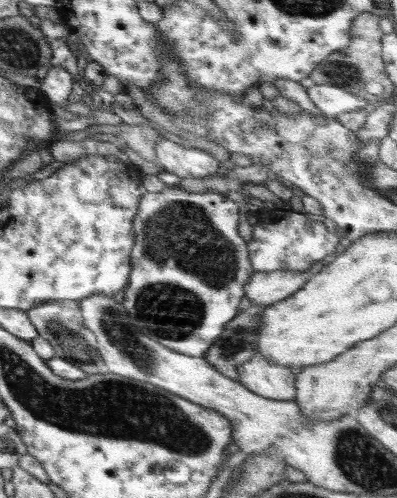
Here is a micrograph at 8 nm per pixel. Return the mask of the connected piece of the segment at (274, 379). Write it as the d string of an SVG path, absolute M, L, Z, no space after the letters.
M256 356L236 366L236 371L238 382L254 394L270 400L293 400L296 396L296 375L286 366Z

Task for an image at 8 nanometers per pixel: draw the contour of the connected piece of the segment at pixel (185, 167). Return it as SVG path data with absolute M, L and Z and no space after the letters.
M164 138L156 141L154 150L164 170L176 173L181 179L204 178L221 172L220 162L198 148L178 145Z

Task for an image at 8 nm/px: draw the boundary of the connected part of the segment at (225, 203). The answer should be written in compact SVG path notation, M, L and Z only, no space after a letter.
M167 187L162 192L146 193L141 195L137 208L136 216L133 218L133 227L135 233L134 246L131 248L130 263L131 271L129 284L125 291L123 300L124 308L128 313L131 322L144 335L150 336L150 339L162 344L166 348L172 349L180 354L204 358L206 351L212 347L212 343L220 336L226 324L228 324L240 311L238 306L244 297L244 283L248 283L250 275L254 273L250 262L247 242L244 241L238 233L238 220L240 220L239 206L241 204L232 201L226 194L218 192L192 192L182 189L182 187Z

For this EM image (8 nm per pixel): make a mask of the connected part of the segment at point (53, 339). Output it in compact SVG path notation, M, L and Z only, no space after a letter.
M48 300L30 308L25 313L38 332L40 338L50 343L54 354L58 358L68 359L72 364L78 365L80 370L88 375L106 374L109 372L98 352L96 335L84 325L80 312L80 305L75 300Z

